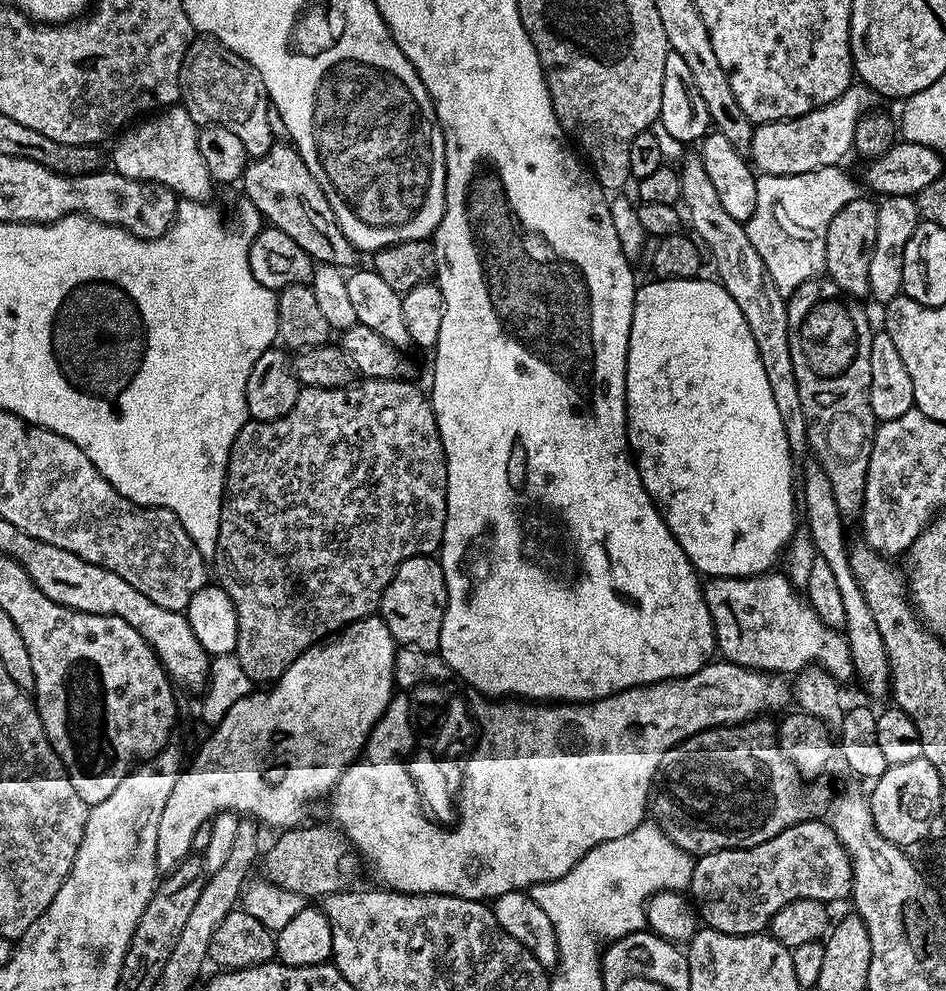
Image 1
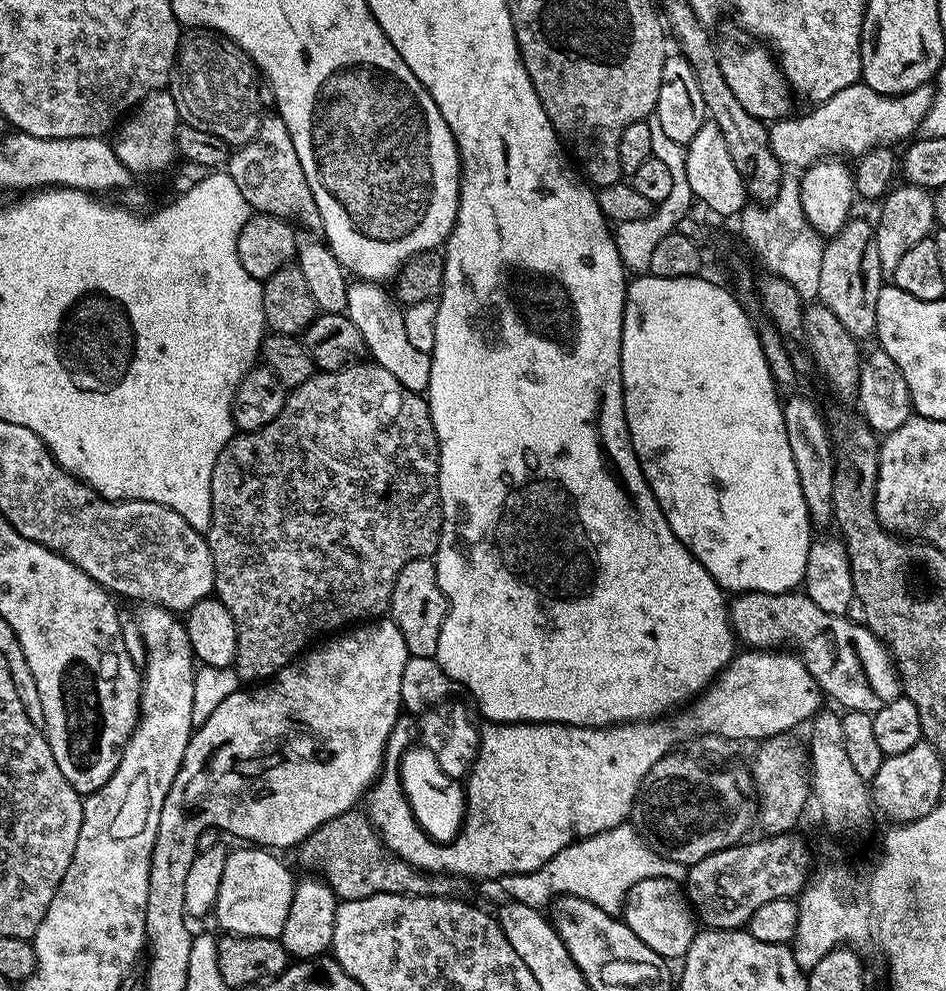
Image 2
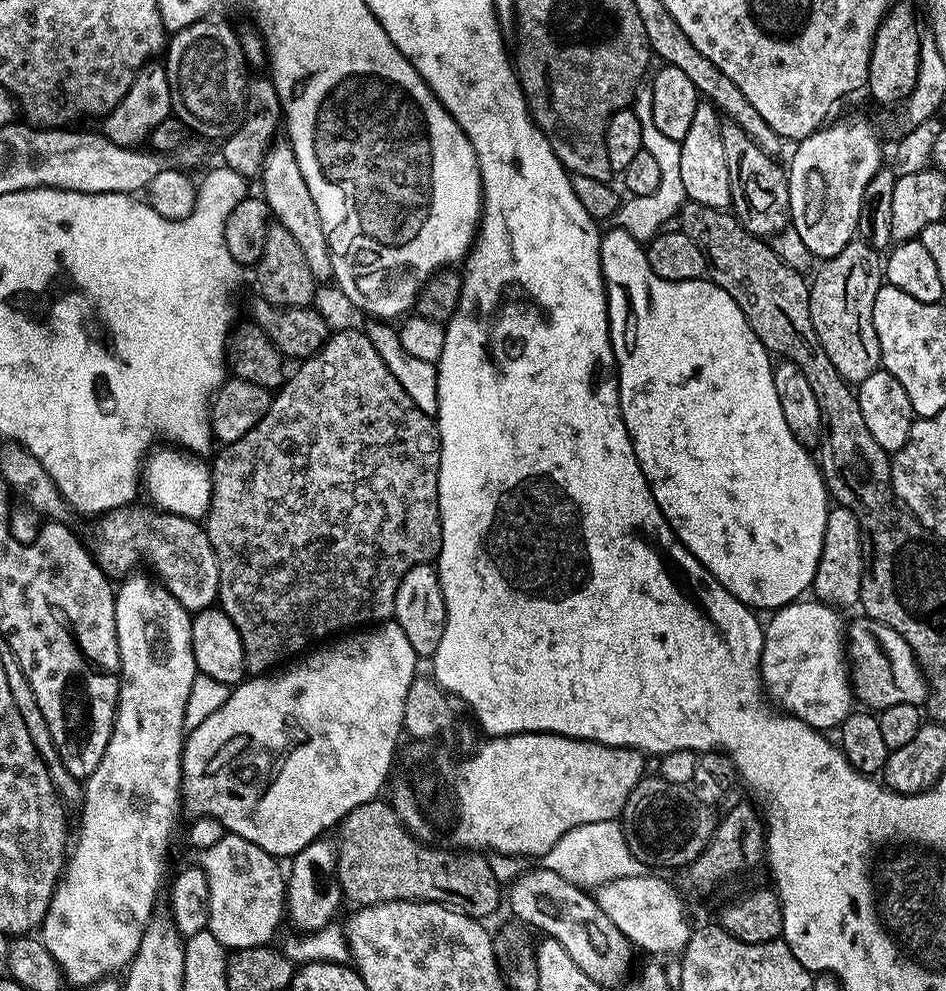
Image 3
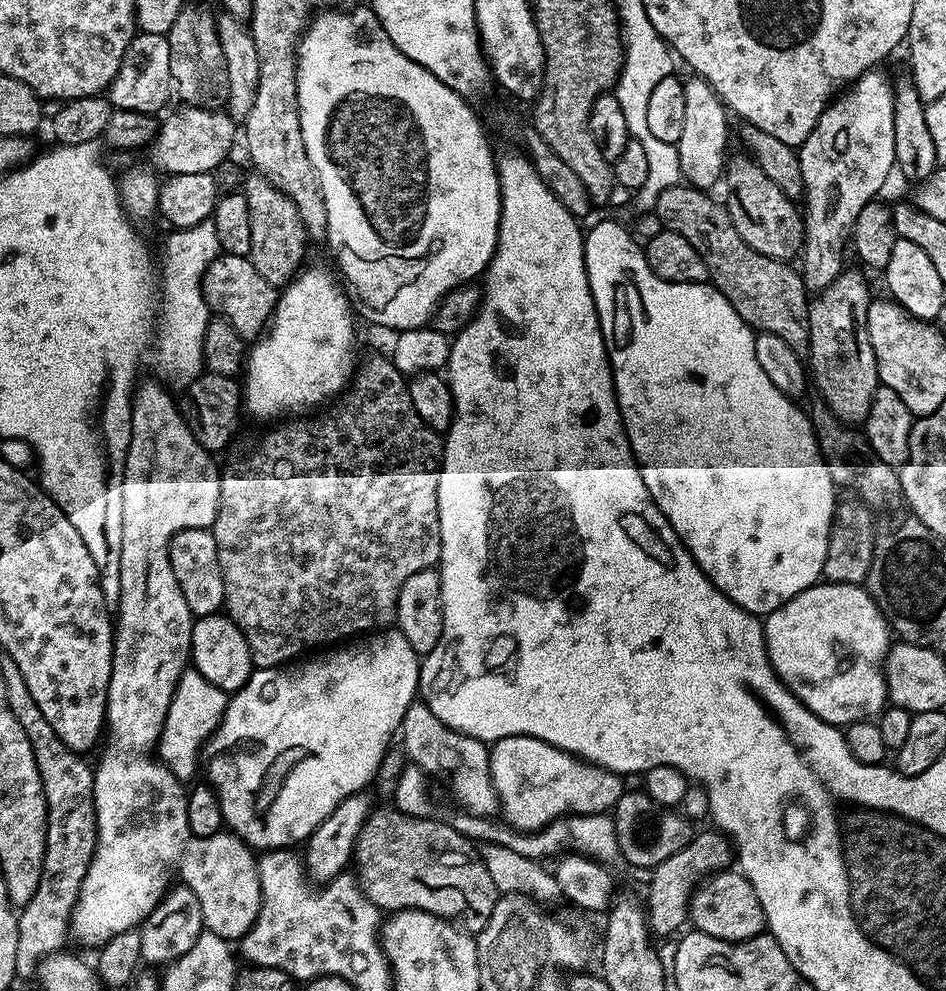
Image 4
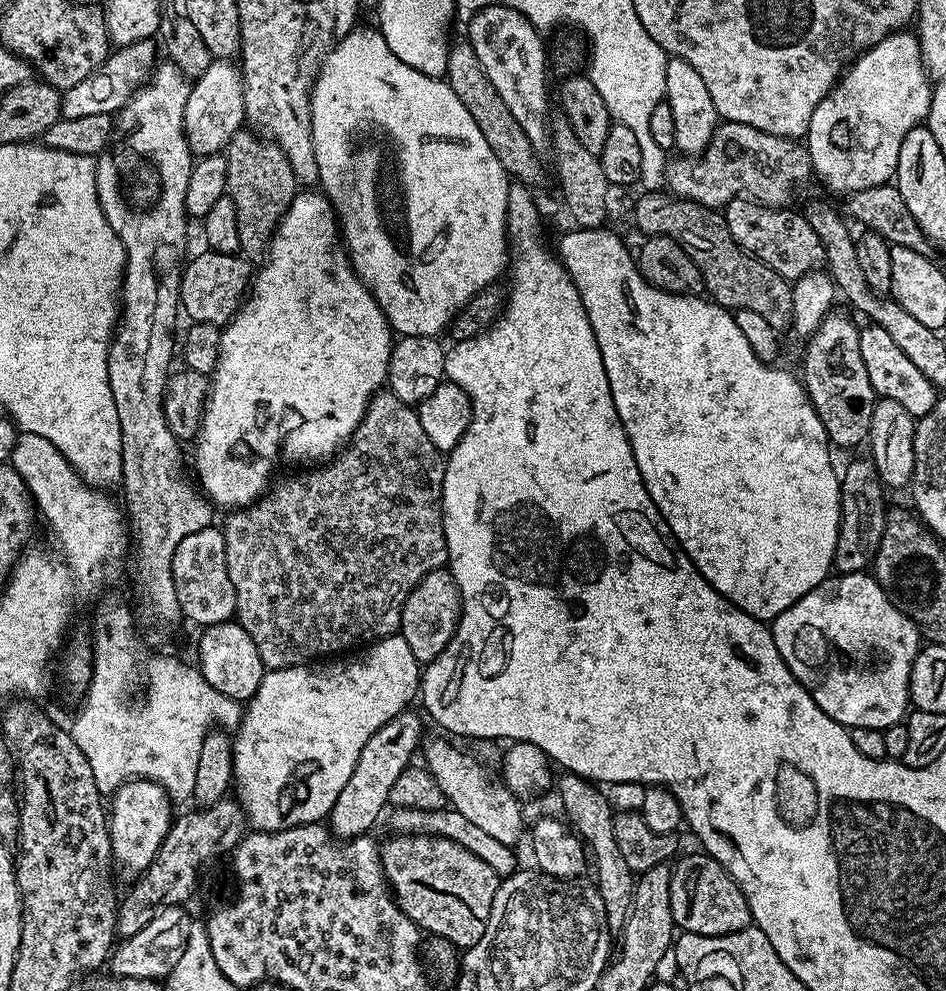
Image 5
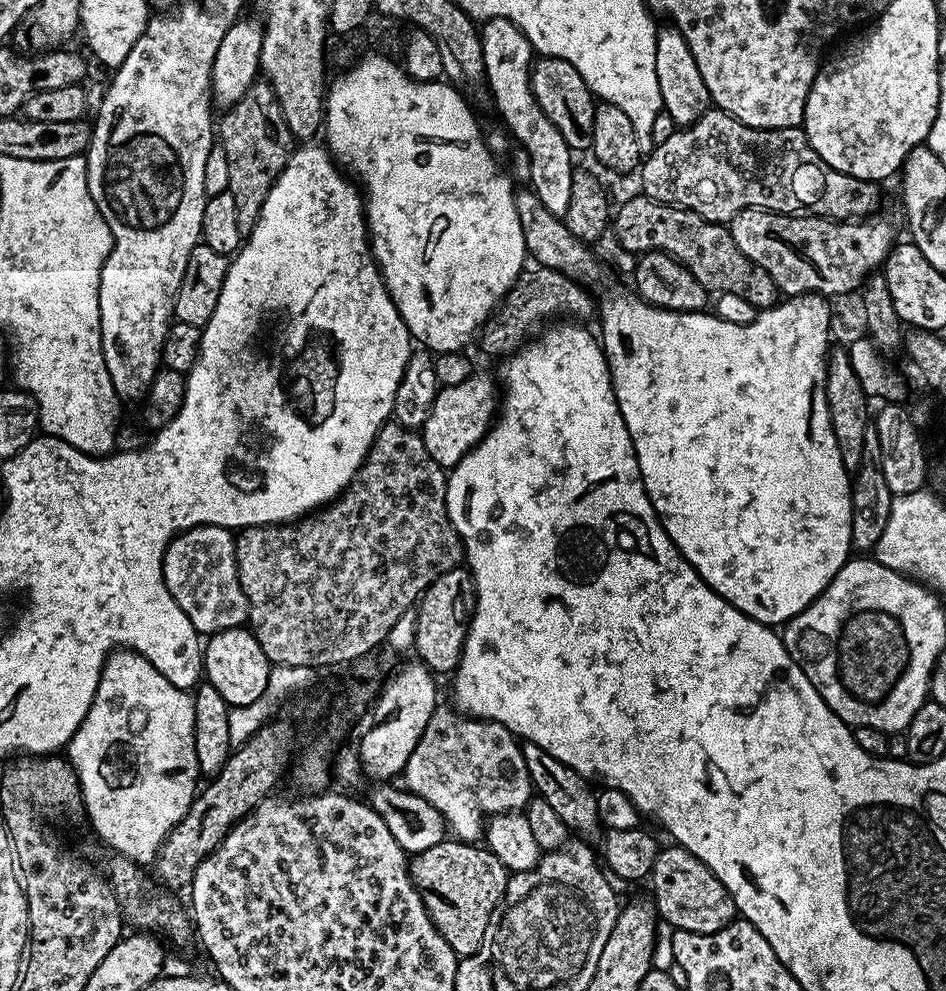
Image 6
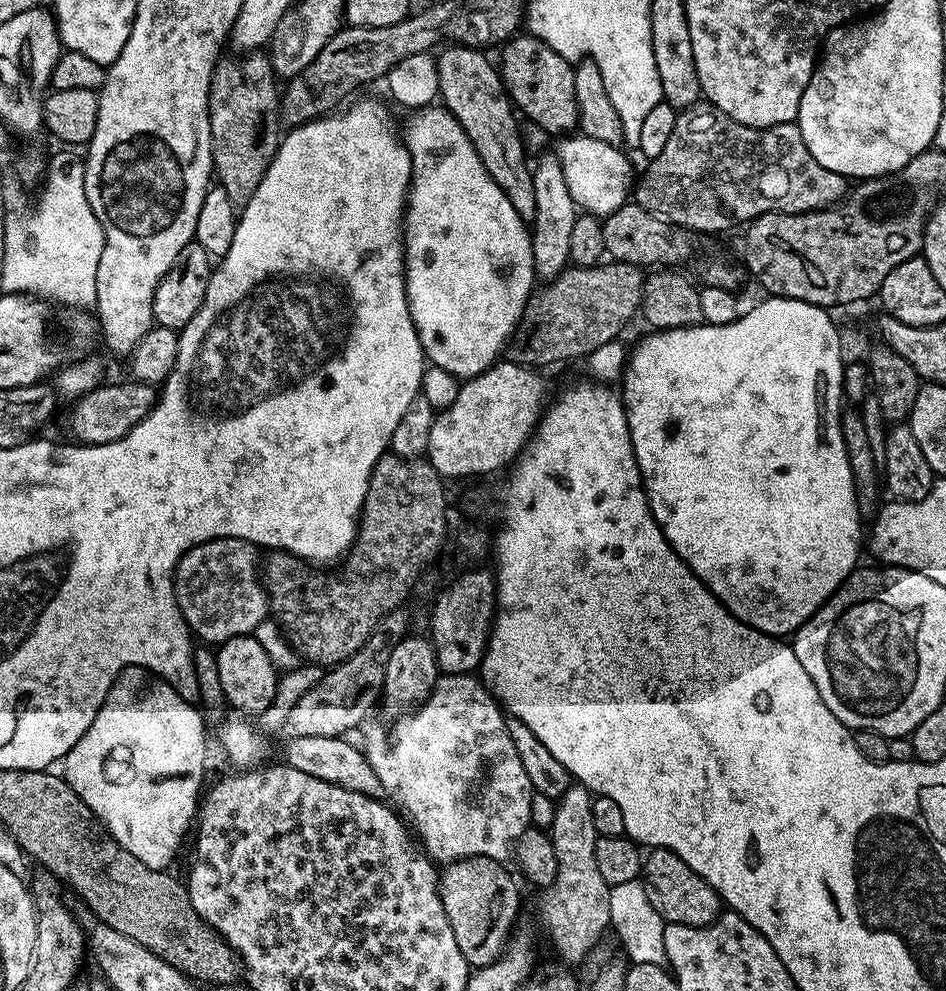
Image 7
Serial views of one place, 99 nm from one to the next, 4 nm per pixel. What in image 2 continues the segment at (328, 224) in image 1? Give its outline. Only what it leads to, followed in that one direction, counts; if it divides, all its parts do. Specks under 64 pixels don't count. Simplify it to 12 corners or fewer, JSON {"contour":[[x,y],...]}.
{"contour":[[278,114],[229,155],[249,209],[309,228],[322,218]]}

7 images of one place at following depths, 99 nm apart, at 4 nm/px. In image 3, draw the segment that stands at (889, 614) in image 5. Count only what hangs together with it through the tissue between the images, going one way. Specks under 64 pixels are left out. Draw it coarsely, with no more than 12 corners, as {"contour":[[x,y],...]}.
{"contour":[[801,598],[764,624],[764,691],[811,728],[854,711],[846,620]]}

